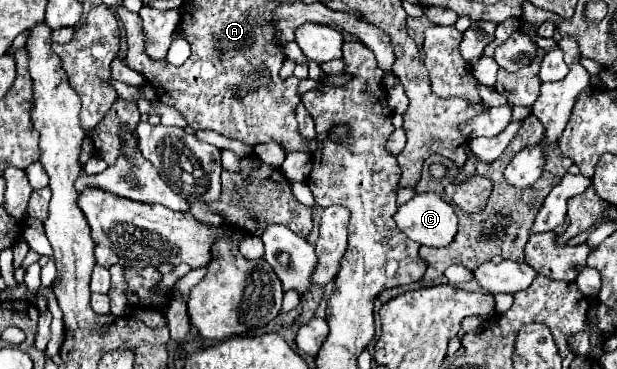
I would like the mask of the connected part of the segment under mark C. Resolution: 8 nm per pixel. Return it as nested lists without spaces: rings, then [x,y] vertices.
[[[416,194],[394,214],[400,232],[422,246],[448,246],[458,230],[458,216],[438,194]]]

